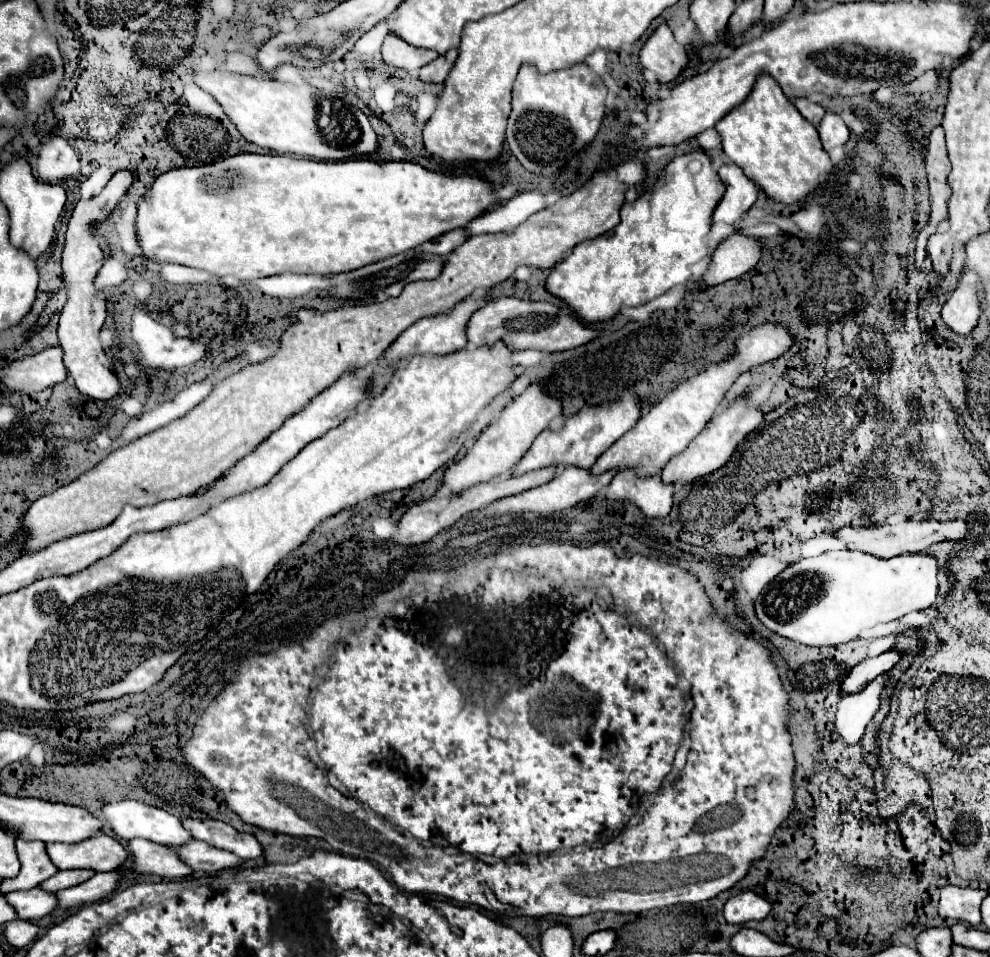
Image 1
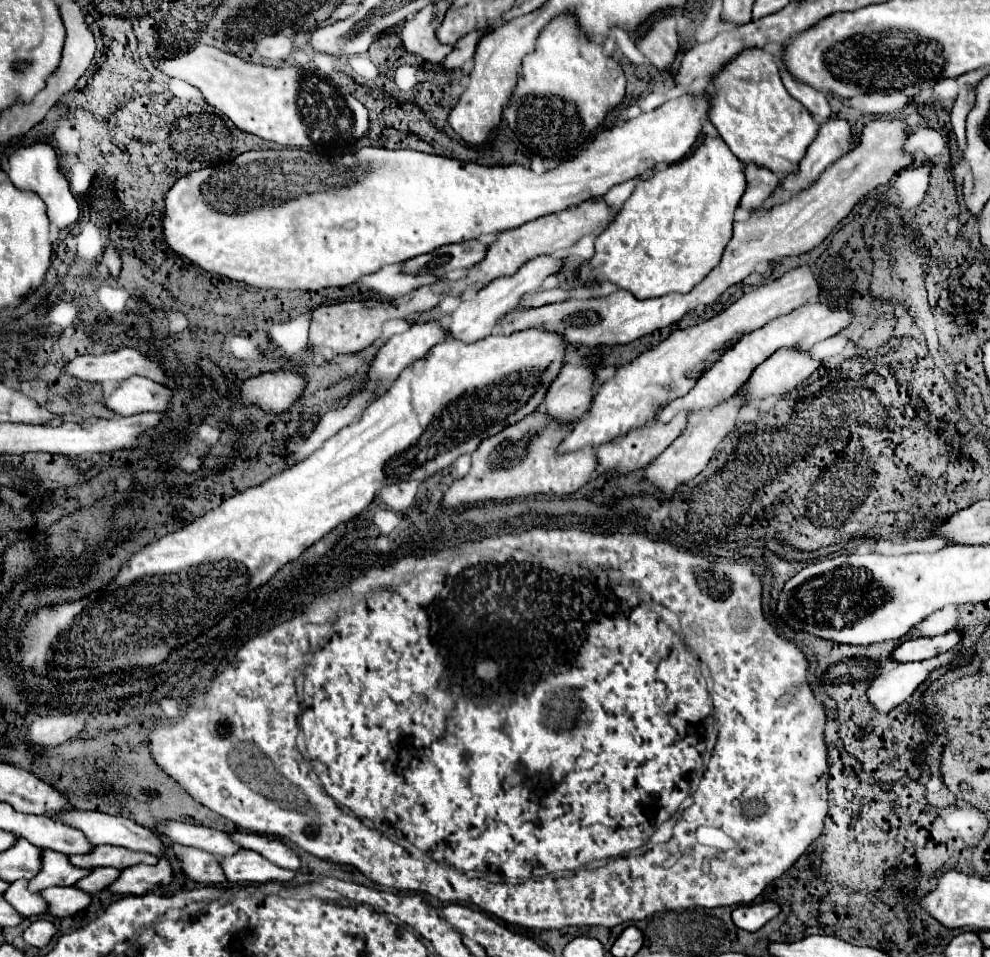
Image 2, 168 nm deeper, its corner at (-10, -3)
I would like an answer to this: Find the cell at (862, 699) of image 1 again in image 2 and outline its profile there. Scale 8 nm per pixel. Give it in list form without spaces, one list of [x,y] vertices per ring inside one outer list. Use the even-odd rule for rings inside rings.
[[[954,651],[942,653],[938,657],[918,661],[918,663],[896,663],[888,659],[886,665],[878,665],[878,675],[866,691],[868,703],[882,711],[890,713],[896,705],[904,703],[914,689],[928,677],[928,673],[940,665],[954,665],[960,657]]]

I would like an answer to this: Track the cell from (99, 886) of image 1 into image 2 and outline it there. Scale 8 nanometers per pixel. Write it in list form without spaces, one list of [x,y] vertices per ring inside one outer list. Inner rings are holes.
[[[160,859],[156,865],[134,865],[122,869],[118,879],[108,887],[114,895],[144,895],[158,885],[166,885],[172,879],[172,867],[166,859]]]

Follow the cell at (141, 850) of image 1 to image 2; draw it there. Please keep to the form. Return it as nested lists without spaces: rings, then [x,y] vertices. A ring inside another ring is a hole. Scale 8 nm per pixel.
[[[170,845],[170,847],[188,879],[196,883],[214,883],[214,885],[226,881],[218,857],[194,847],[182,847],[182,845]]]

